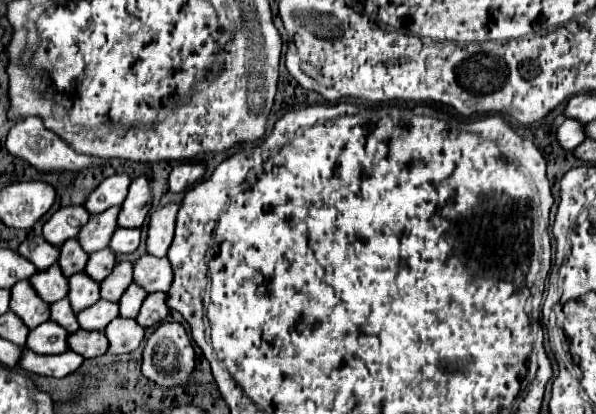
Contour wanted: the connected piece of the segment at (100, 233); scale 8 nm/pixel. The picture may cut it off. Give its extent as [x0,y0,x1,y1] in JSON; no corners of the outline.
[78,207,120,255]

